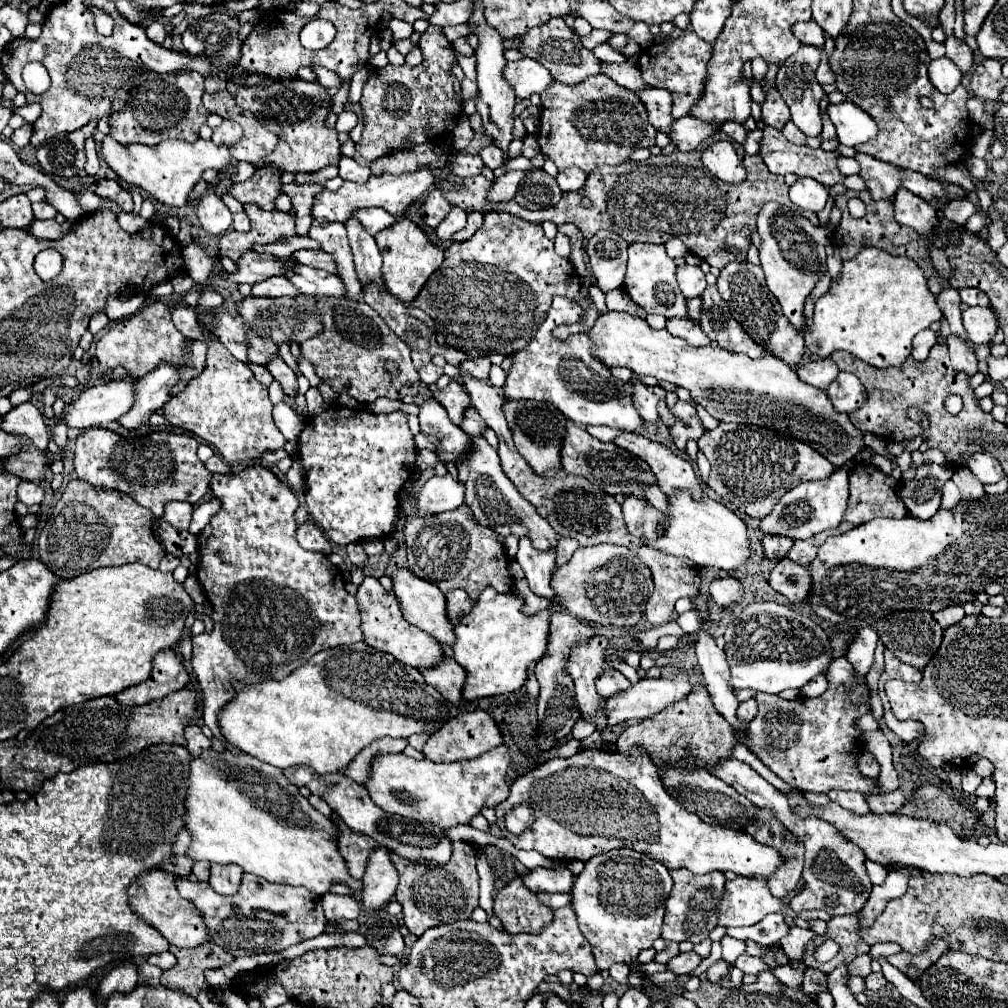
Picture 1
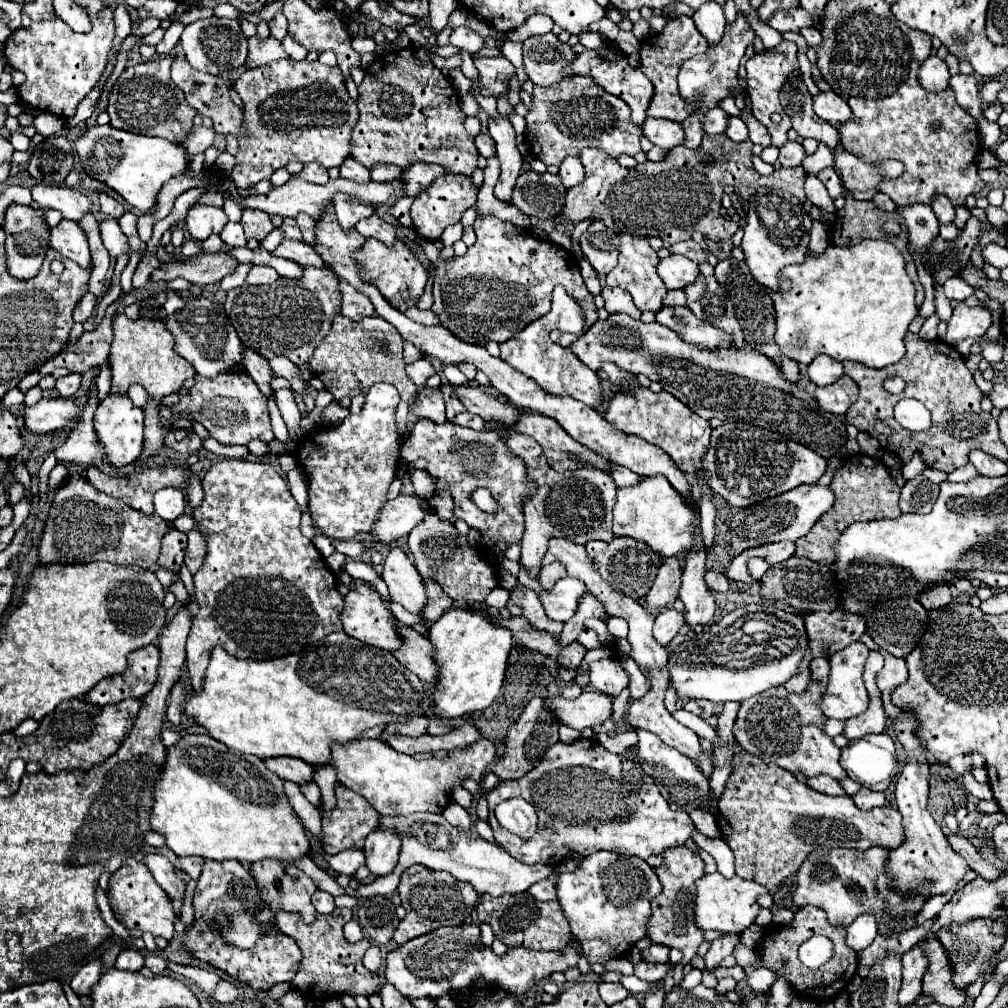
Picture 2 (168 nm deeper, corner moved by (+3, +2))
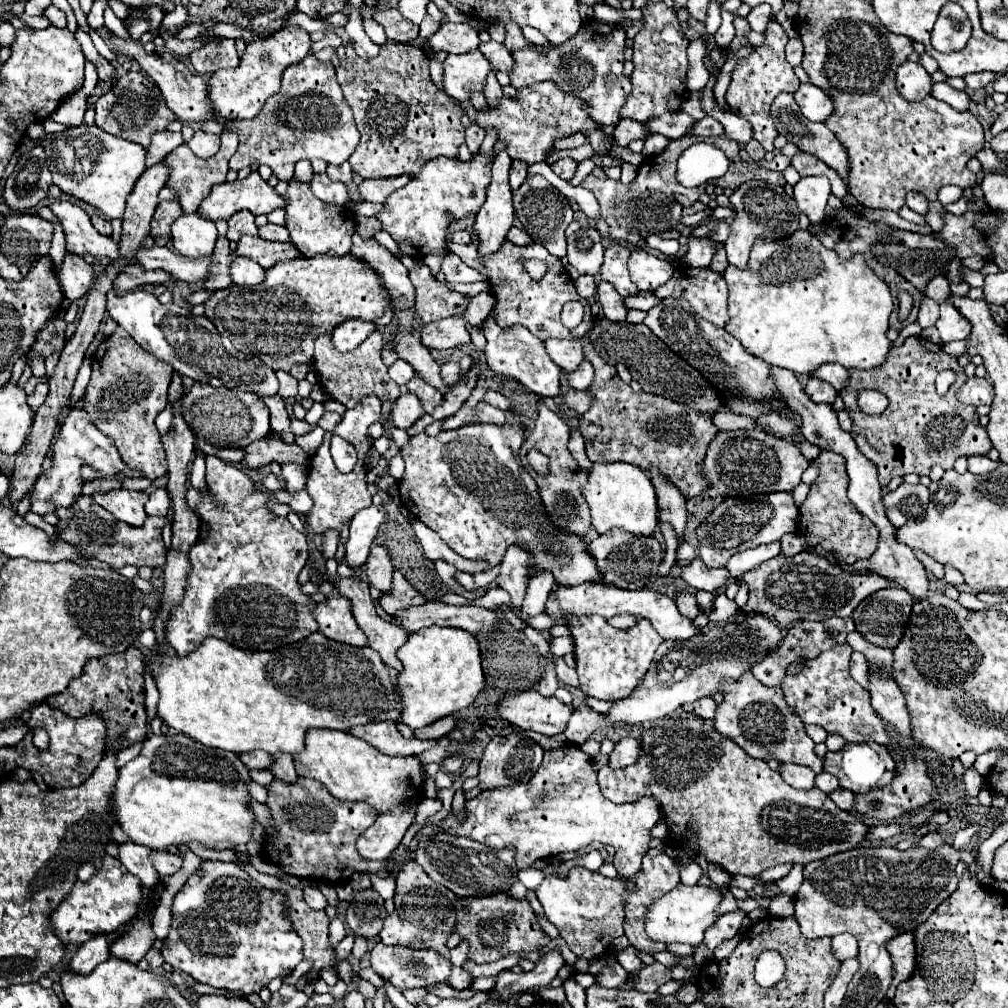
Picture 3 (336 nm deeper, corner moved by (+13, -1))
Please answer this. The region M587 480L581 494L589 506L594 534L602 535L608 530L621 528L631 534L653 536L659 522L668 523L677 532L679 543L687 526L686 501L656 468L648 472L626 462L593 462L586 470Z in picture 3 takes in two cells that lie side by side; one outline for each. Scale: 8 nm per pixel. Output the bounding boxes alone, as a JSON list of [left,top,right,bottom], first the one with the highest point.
[[581,462,659,536],[648,468,687,543]]

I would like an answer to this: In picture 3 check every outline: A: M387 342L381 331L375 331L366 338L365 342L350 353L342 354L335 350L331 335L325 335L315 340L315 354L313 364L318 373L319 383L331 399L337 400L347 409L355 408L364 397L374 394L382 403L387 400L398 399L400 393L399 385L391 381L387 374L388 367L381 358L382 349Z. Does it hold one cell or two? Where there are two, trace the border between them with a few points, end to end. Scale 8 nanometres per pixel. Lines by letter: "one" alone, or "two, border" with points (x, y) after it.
A: one

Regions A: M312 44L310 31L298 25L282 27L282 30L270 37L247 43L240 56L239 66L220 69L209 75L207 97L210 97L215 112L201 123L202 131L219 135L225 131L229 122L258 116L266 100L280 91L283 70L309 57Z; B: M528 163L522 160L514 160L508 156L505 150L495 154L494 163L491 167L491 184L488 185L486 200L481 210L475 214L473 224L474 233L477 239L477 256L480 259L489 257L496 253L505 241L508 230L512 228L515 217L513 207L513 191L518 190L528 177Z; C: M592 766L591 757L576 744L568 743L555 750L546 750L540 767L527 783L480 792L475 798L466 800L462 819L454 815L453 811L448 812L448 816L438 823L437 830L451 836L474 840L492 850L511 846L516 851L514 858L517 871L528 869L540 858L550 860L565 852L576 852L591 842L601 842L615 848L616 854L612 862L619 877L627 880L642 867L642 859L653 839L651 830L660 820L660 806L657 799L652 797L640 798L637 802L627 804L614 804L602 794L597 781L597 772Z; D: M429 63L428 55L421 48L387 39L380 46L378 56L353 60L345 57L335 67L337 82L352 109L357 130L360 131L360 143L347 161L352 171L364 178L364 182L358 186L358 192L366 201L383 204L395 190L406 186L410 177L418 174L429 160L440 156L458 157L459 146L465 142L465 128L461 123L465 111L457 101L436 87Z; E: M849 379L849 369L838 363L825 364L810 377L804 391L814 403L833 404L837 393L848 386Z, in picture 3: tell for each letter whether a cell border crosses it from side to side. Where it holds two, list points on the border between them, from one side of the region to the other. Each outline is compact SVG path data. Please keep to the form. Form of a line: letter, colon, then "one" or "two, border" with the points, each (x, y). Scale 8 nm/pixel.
A: one
B: two, border (512, 161), (508, 171), (508, 182), (512, 191)
C: one
D: two, border (410, 176), (403, 174), (394, 177), (364, 179)
E: two, border (812, 376), (825, 380), (837, 392)

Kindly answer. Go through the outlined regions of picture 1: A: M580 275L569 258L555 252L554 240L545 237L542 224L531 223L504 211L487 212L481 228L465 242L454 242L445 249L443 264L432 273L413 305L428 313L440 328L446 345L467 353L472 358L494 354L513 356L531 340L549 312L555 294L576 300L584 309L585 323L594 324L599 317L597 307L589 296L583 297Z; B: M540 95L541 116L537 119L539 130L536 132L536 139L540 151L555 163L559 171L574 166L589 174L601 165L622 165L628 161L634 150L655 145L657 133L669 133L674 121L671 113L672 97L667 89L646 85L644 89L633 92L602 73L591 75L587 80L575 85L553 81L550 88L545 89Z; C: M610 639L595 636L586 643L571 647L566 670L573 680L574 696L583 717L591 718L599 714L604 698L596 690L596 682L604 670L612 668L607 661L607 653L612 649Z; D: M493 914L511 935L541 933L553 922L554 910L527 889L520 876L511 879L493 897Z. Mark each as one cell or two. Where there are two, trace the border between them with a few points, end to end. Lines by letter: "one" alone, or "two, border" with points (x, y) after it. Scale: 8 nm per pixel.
A: one
B: two, border (633, 92), (642, 102), (650, 124), (658, 131)
C: one
D: one

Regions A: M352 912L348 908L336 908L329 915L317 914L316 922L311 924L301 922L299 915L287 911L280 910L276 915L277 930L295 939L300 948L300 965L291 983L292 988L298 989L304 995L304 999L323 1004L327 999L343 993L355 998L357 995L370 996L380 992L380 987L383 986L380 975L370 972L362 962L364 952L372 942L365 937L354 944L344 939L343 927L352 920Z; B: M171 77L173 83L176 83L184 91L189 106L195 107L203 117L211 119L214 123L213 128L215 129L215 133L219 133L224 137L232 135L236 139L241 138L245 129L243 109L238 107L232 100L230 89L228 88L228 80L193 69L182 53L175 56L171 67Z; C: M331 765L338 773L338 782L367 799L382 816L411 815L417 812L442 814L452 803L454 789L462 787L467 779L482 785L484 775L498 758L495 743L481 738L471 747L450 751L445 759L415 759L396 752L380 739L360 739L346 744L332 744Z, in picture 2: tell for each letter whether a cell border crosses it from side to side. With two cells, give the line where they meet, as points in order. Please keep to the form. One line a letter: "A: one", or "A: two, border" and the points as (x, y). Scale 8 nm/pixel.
A: one
B: one
C: one

